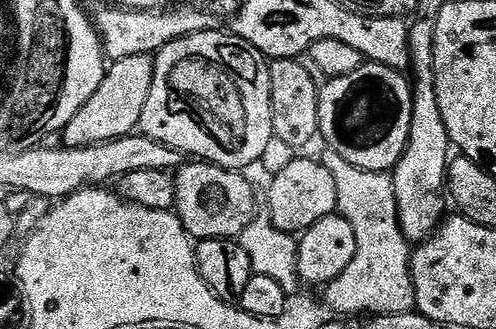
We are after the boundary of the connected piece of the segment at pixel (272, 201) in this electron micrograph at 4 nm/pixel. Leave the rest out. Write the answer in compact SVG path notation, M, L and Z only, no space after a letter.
M296 158L281 170L281 174L270 177L271 189L267 192L267 208L273 226L288 234L302 234L321 218L332 215L338 209L339 195L335 179L326 163Z

